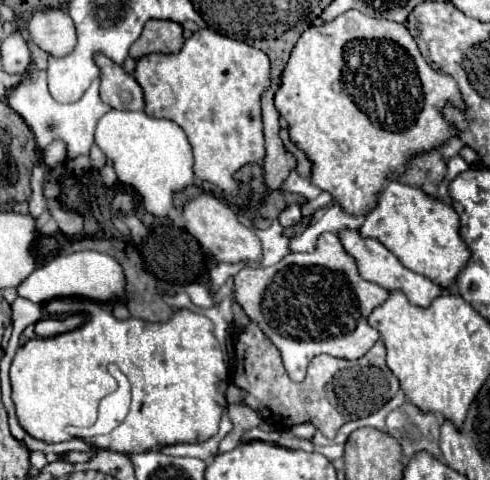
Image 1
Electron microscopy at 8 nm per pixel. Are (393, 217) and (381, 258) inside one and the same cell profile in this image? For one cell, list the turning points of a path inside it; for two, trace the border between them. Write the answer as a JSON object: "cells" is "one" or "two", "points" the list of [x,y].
{"cells":"two","points":[[358,231],[363,238],[372,238],[381,242],[387,250],[390,250],[397,257],[397,260],[405,268],[426,276],[437,286],[446,290]]}

